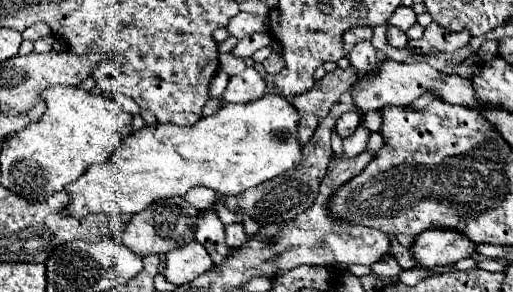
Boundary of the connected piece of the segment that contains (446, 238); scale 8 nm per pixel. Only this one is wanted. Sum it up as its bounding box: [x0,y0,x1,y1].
[409,230,475,268]

